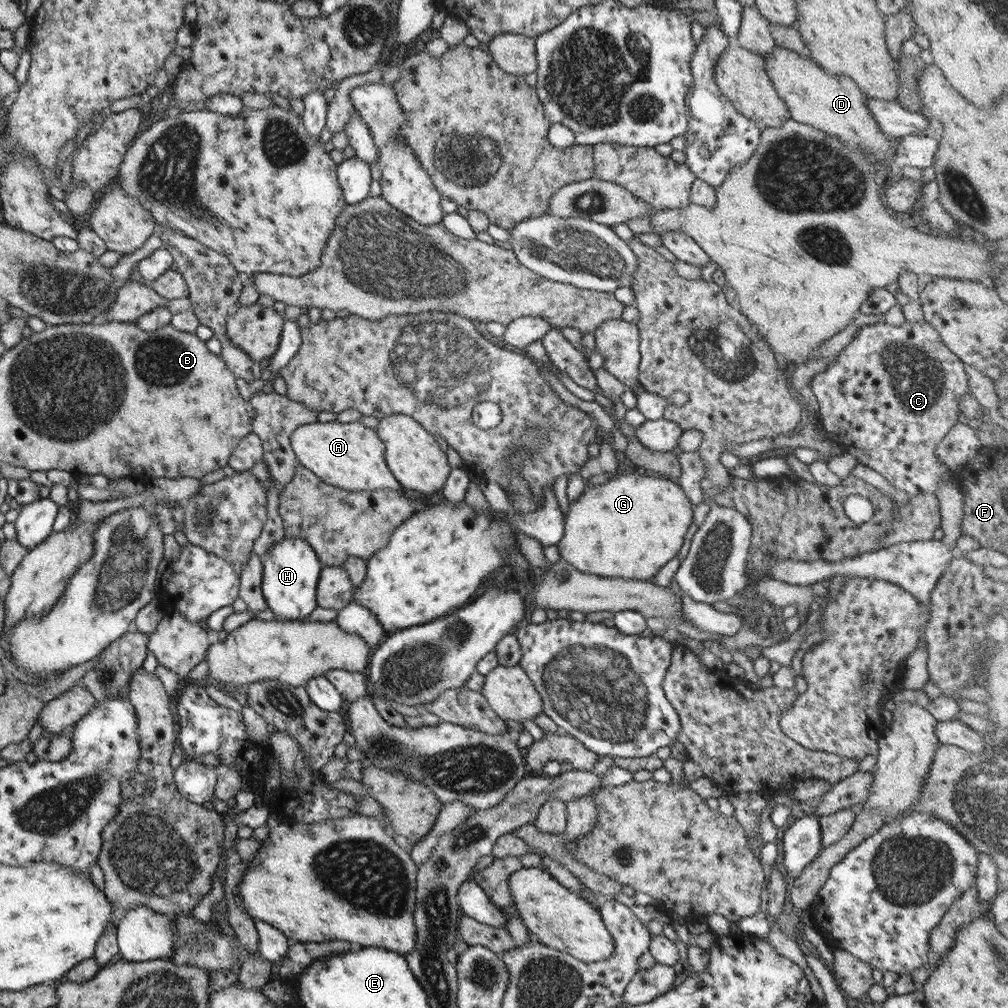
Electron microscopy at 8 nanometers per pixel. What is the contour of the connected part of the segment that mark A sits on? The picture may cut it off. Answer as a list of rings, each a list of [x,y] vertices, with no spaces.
[[[338,421],[302,424],[291,432],[290,447],[298,465],[309,470],[323,483],[347,492],[373,492],[375,490],[401,491],[402,487],[389,473],[384,460],[384,444],[373,429],[359,421]]]

